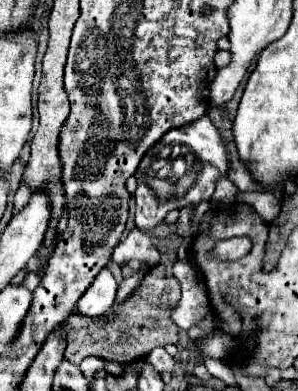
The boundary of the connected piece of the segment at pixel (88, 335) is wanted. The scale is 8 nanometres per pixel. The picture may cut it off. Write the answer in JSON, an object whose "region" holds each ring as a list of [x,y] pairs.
{"region":[[[151,268],[125,302],[115,302],[111,306],[113,320],[105,322],[103,326],[89,326],[83,330],[63,332],[63,338],[67,340],[65,358],[69,358],[71,364],[79,364],[87,356],[129,364],[137,358],[143,358],[157,346],[177,344],[179,328],[171,320],[171,310],[177,304],[177,300],[179,300],[177,278],[167,278],[165,268]]]}

